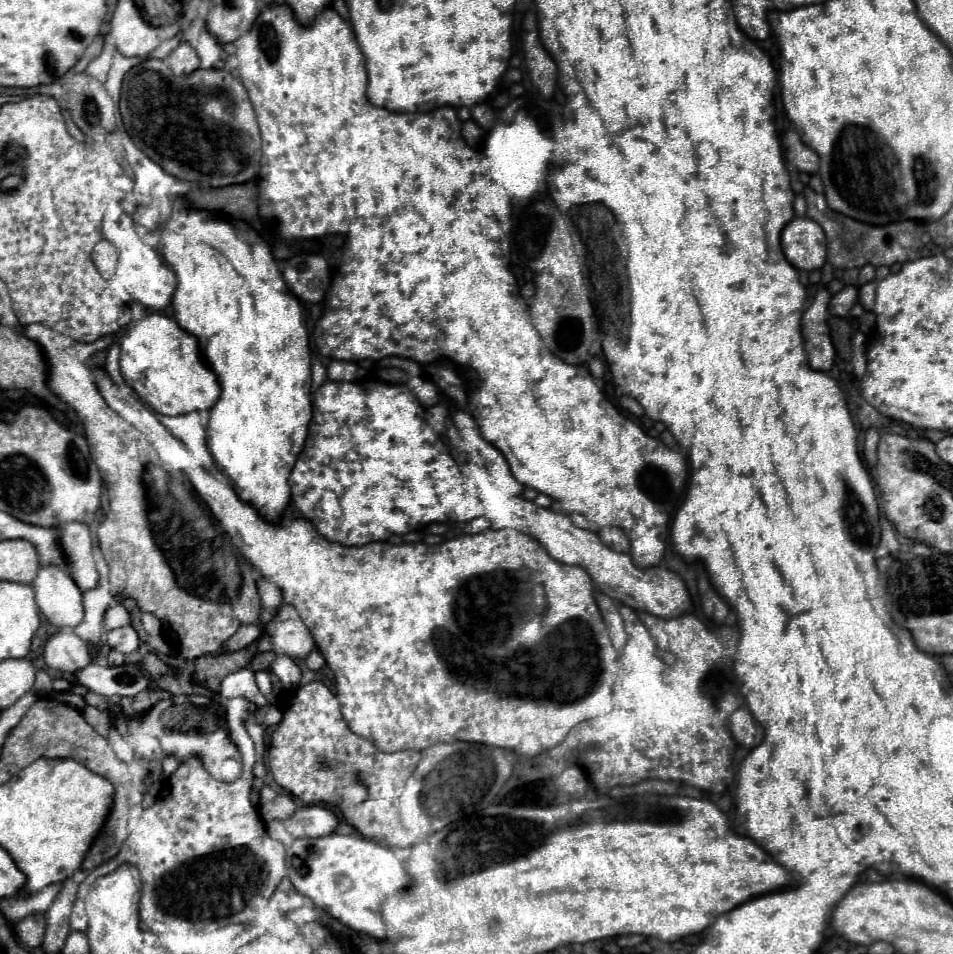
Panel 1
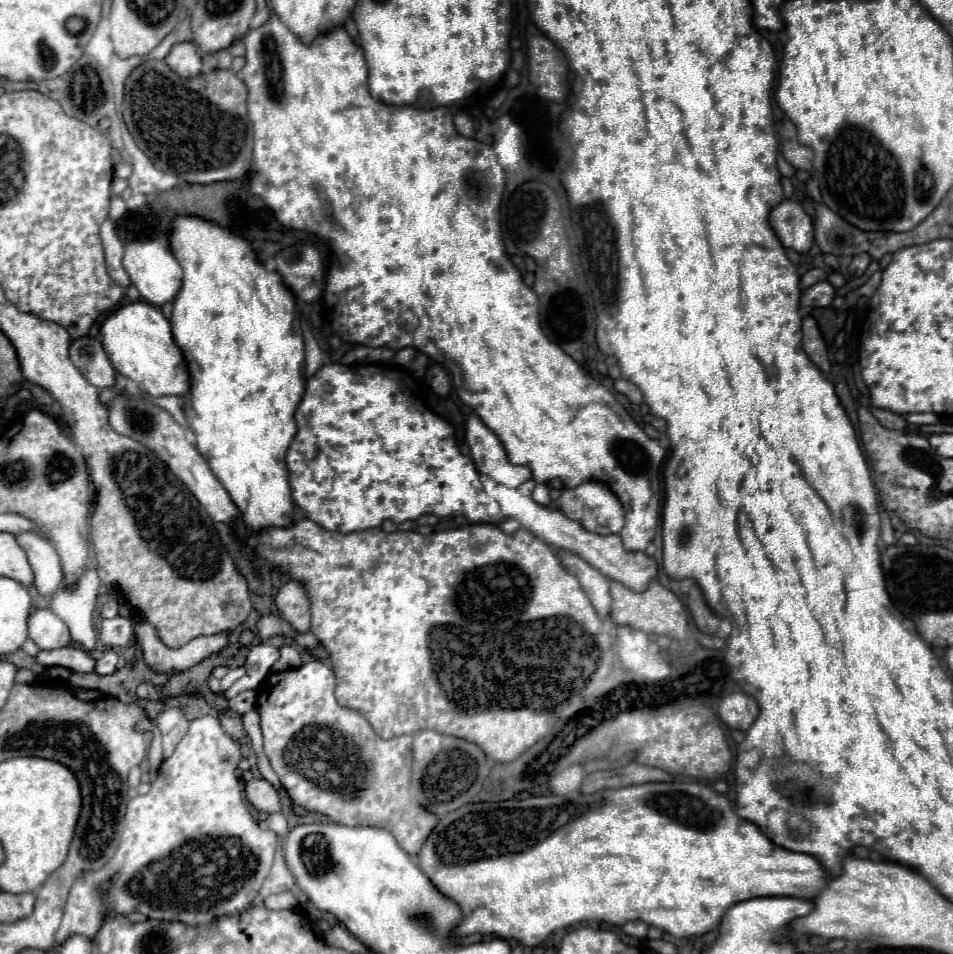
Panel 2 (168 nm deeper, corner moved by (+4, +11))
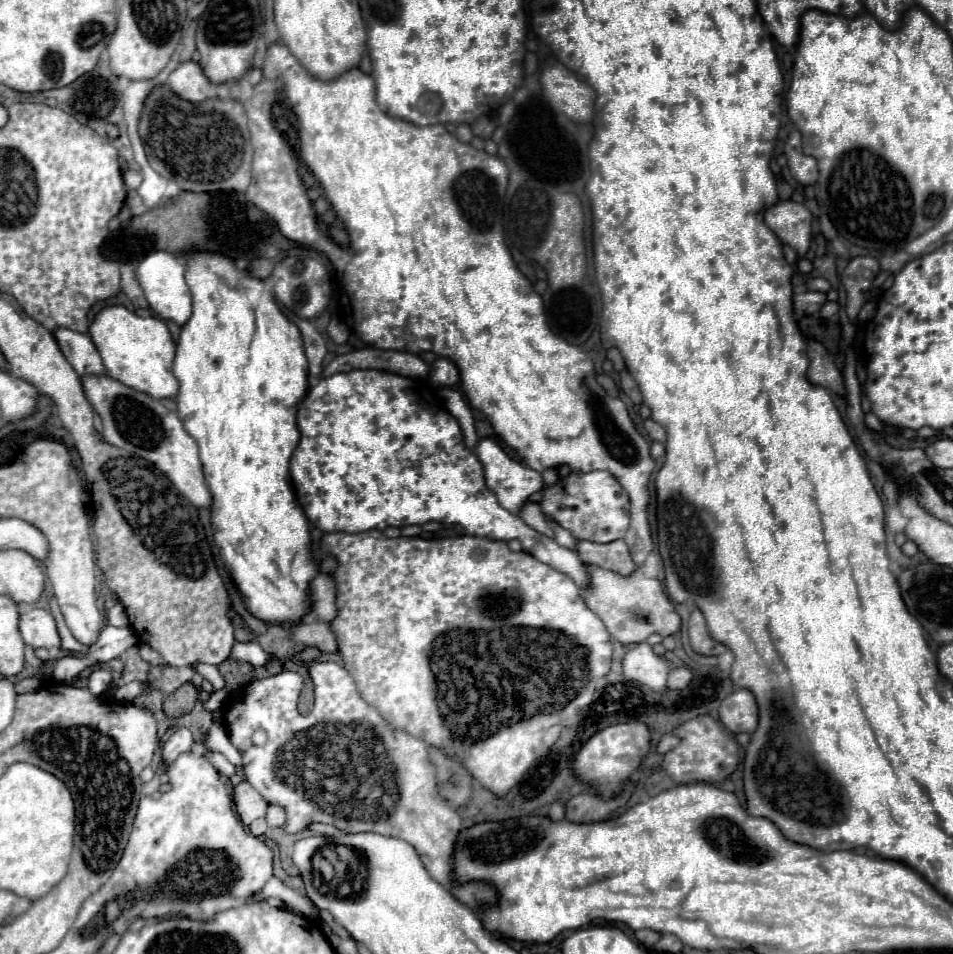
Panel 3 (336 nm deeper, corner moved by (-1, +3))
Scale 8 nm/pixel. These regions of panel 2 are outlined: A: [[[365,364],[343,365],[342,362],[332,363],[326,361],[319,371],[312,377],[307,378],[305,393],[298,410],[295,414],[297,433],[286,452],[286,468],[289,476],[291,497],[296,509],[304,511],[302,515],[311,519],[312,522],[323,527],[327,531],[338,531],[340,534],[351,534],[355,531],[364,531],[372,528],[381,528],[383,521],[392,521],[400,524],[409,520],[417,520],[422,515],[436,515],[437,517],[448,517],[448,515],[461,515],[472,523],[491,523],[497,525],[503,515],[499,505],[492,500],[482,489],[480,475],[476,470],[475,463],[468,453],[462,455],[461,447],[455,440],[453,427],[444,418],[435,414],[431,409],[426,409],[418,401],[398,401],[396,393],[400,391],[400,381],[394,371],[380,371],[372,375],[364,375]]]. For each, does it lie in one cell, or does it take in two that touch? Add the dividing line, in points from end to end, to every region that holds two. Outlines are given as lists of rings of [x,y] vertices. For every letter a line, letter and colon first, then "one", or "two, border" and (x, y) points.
A: one

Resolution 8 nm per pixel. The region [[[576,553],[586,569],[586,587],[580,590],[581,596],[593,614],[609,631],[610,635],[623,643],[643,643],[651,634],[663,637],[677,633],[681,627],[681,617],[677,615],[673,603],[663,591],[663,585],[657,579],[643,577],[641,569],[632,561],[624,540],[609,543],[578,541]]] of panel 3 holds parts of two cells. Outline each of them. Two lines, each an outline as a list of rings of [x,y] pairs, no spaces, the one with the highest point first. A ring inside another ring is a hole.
[[[586,540],[578,541],[576,553],[583,564],[593,564],[604,569],[610,569],[610,571],[617,572],[618,575],[629,575],[638,568],[632,561],[624,540],[602,544]]]
[[[584,563],[586,569],[586,587],[580,590],[581,596],[593,614],[609,631],[610,635],[623,643],[643,643],[651,634],[663,637],[677,633],[681,627],[681,617],[677,615],[673,603],[663,591],[663,585],[657,579],[643,577],[641,569],[636,569],[629,575],[618,575],[617,572],[604,569],[597,565]]]

